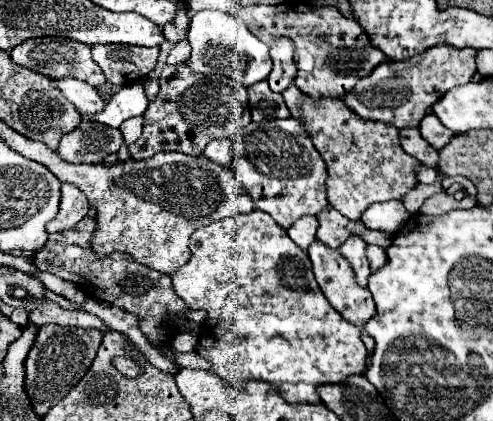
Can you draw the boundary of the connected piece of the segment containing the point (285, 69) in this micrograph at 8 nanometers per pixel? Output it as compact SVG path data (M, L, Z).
M275 40L271 48L271 58L273 58L273 70L269 80L269 86L273 92L283 92L287 90L295 76L297 76L297 68L293 64L293 42L291 40Z

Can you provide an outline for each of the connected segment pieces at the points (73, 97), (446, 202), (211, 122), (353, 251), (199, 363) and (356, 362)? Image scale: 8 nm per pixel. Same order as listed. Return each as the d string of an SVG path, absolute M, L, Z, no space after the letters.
M65 78L65 80L59 80L57 82L57 88L61 88L63 96L67 100L71 100L75 104L75 108L81 112L81 114L97 114L105 108L105 102L101 100L101 96L97 94L97 88L81 82L81 80L75 80L75 78Z
M437 192L431 198L425 200L425 204L421 206L421 214L445 214L451 210L459 210L459 208L473 208L477 204L475 198L465 196L463 200L455 200L453 196L449 196L447 192Z
M185 64L165 66L159 76L159 84L159 96L145 110L143 136L129 146L133 160L147 160L157 152L167 150L183 152L189 156L201 156L207 142L215 138L229 138L239 128L251 122L247 90L241 84L211 82L207 76L189 72Z
M351 236L351 238L339 248L339 252L345 254L347 260L353 264L353 270L355 270L355 274L357 274L357 282L363 284L363 286L367 286L367 278L369 278L369 274L371 274L365 248L367 248L367 242L361 240L359 236Z
M175 352L173 358L175 358L179 368L201 368L201 370L209 368L209 364L205 364L205 360L201 360L199 356L195 356L195 352L187 352L187 354Z
M253 210L253 212L247 212L247 214L237 214L237 216L231 216L231 218L223 218L219 222L211 222L207 226L201 226L191 234L189 248L191 248L191 260L171 274L173 288L175 288L177 296L181 296L191 310L205 310L207 312L207 320L201 324L201 330L199 330L199 346L195 346L195 352L201 358L209 360L209 364L211 364L209 372L215 374L217 378L221 378L227 386L243 388L251 380L261 380L261 382L269 382L271 386L275 386L275 390L289 404L321 404L321 398L317 394L317 386L321 386L321 384L341 384L347 376L365 372L365 368L367 368L367 350L363 346L359 328L353 328L353 324L343 320L341 314L337 314L335 308L325 300L321 288L313 280L313 270L311 270L307 252L303 252L287 236L287 230L283 230L267 212Z

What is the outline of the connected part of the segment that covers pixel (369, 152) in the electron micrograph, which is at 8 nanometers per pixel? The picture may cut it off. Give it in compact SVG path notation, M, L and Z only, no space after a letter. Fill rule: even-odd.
M299 88L283 92L293 118L305 124L317 152L327 164L327 200L349 220L359 220L373 203L399 198L417 184L417 160L399 146L399 130L391 124L365 120L355 114L341 98L309 98Z

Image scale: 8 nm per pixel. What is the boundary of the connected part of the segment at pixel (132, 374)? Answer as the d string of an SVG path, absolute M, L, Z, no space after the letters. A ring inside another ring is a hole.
M117 356L117 358L113 358L113 366L125 378L137 378L137 376L141 376L141 366L133 358L129 358L129 356Z

